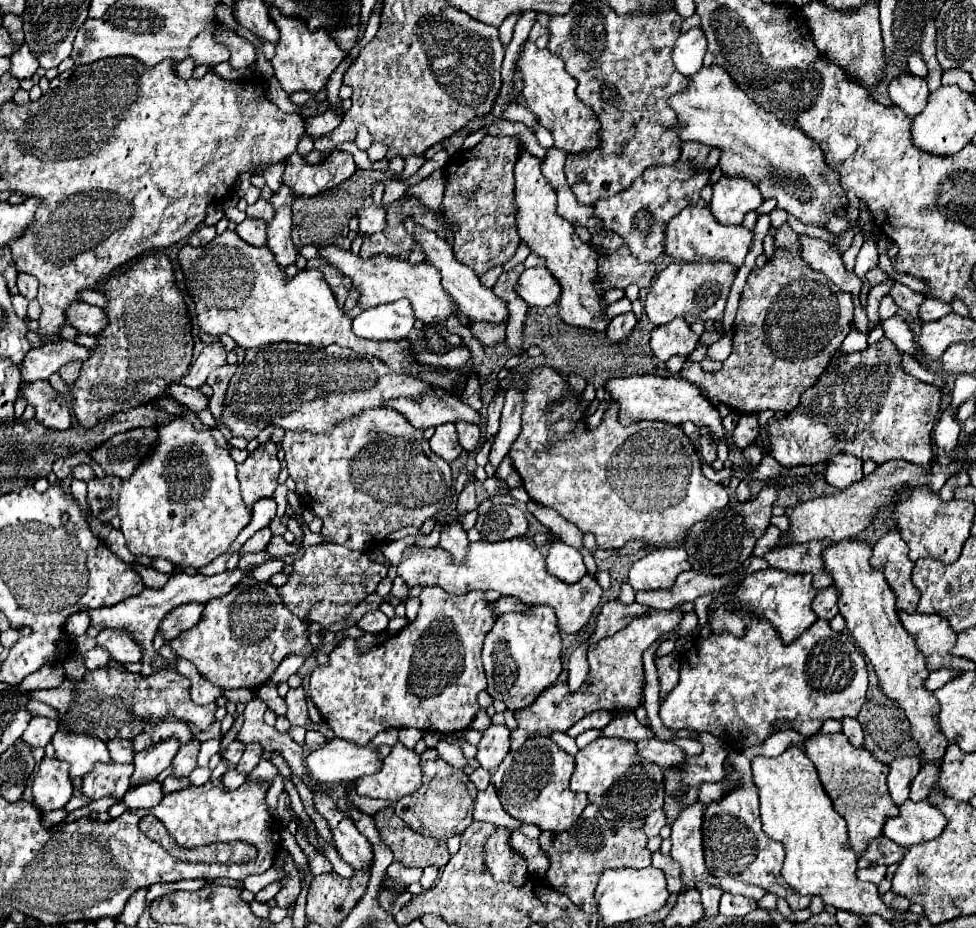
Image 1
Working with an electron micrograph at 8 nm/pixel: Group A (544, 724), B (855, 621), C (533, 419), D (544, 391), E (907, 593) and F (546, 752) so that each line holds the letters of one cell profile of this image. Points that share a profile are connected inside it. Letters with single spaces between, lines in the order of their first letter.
A
B
C D
E
F

